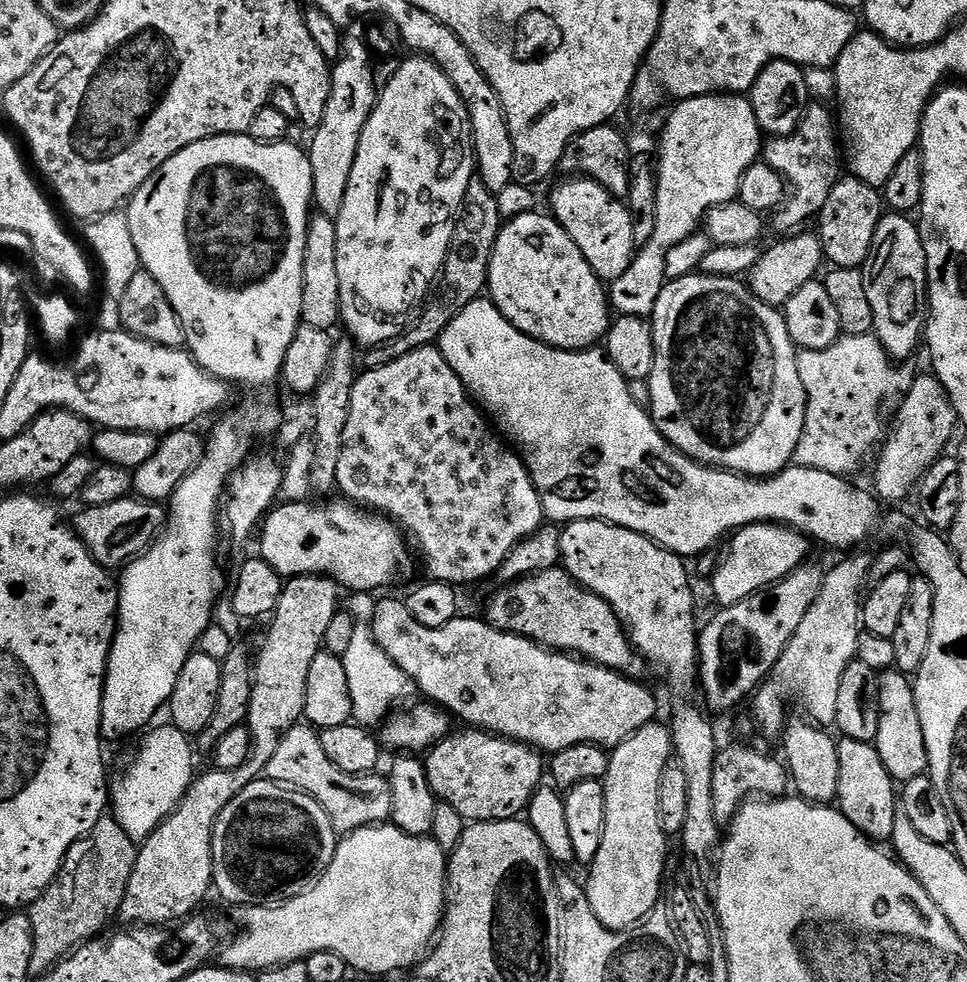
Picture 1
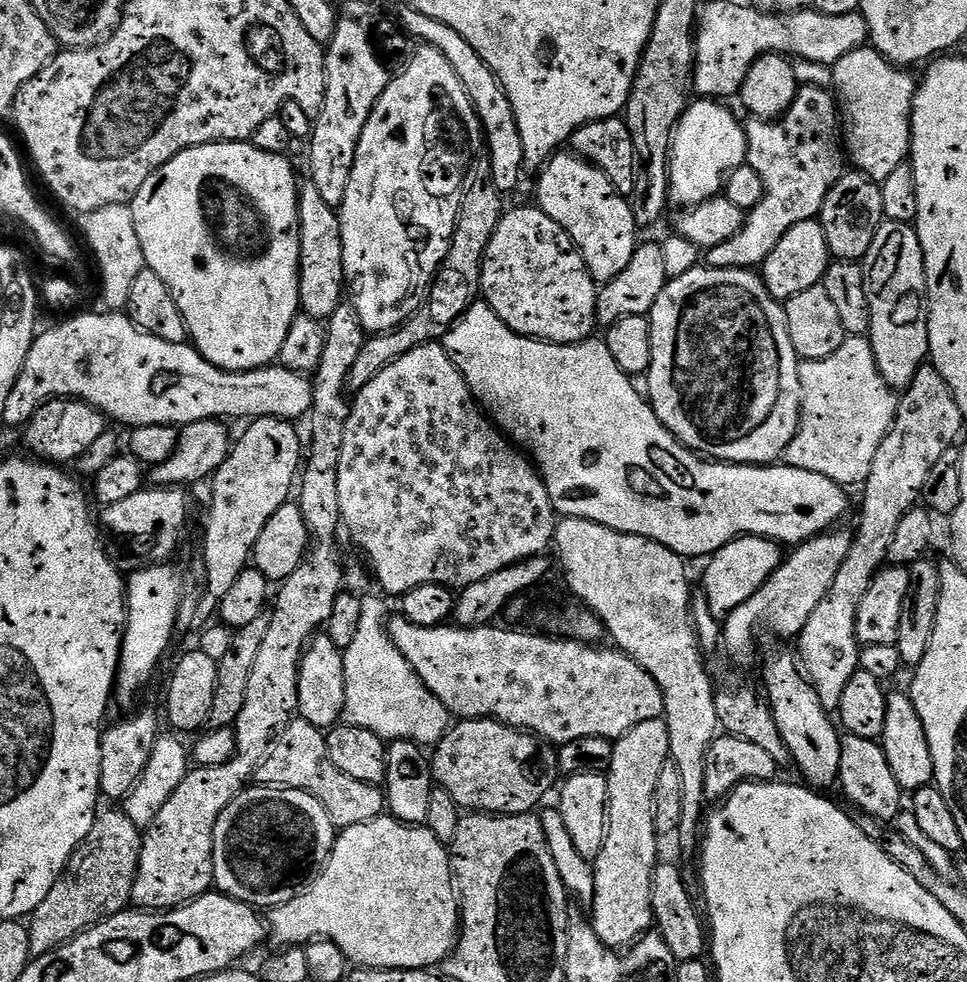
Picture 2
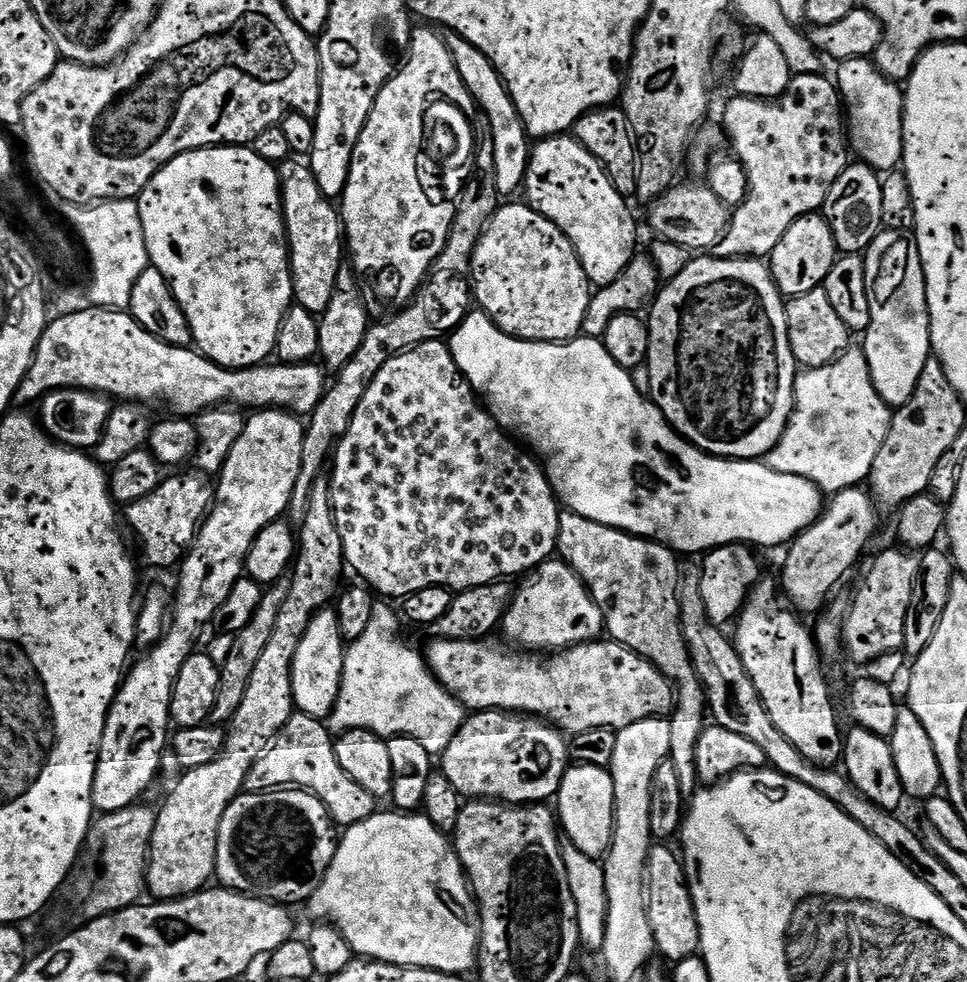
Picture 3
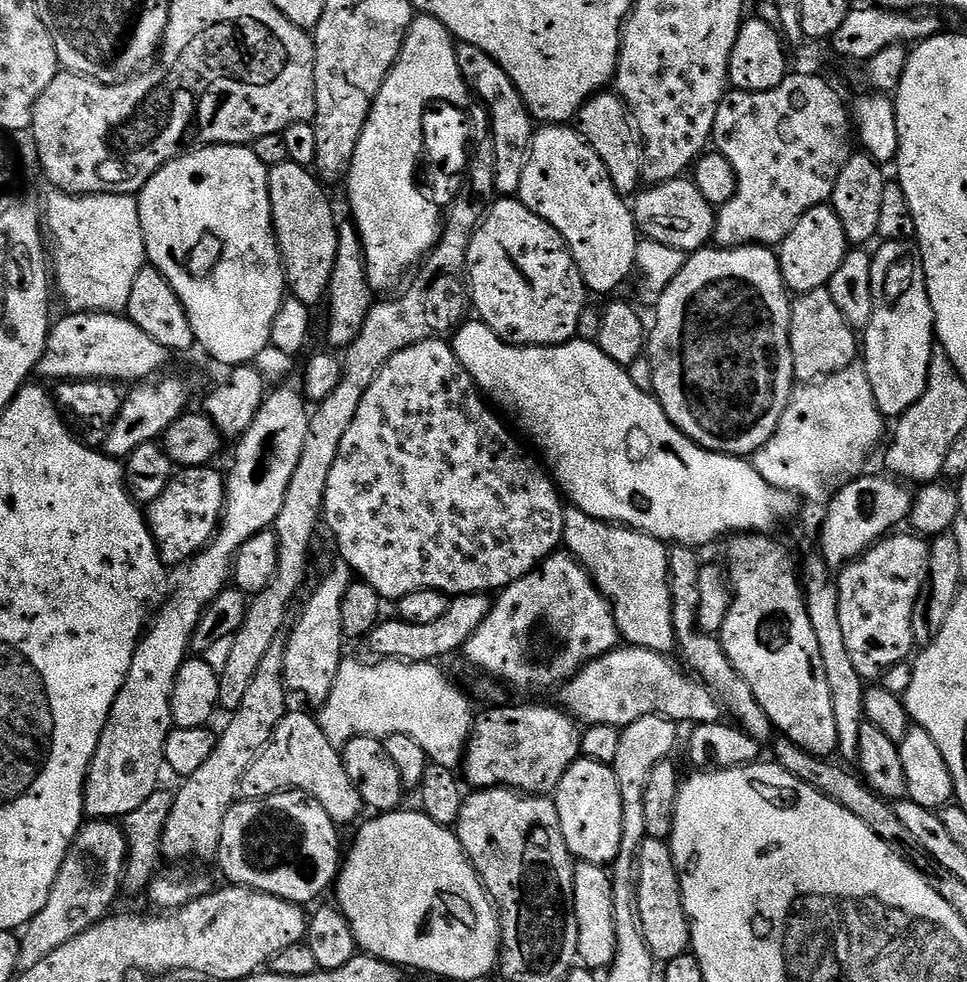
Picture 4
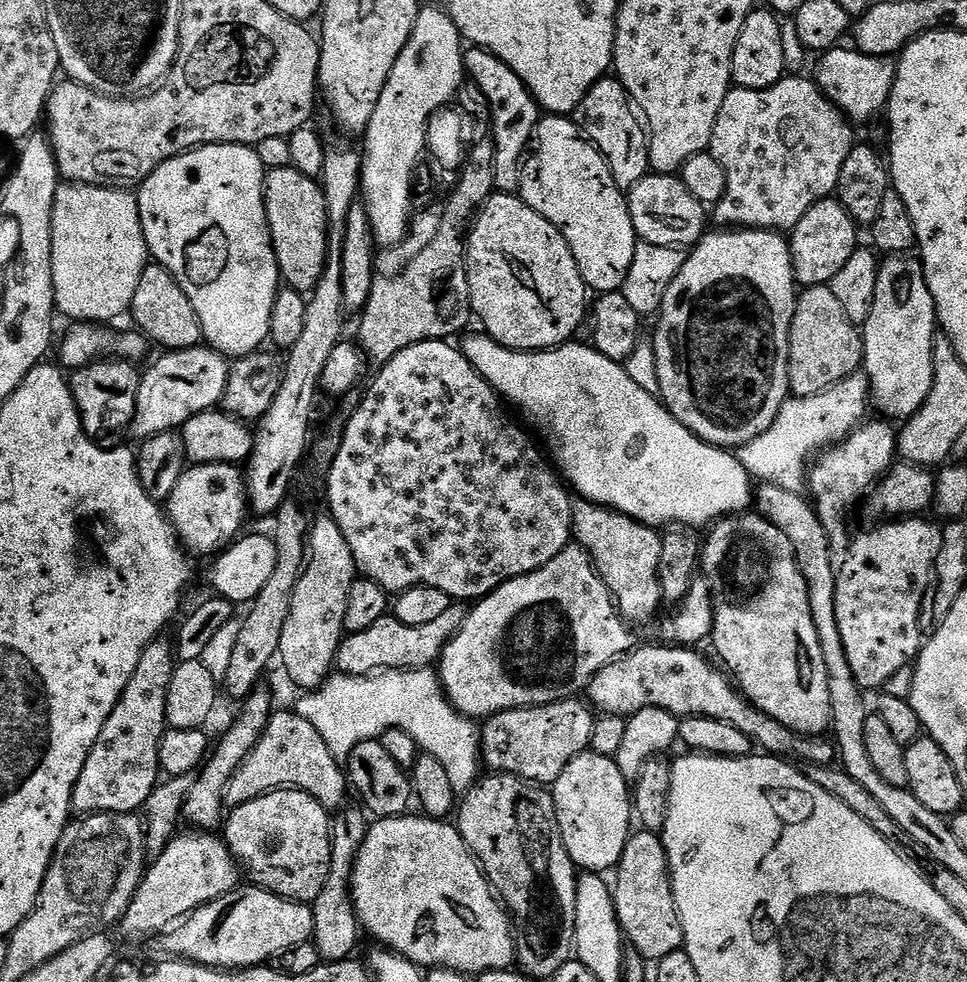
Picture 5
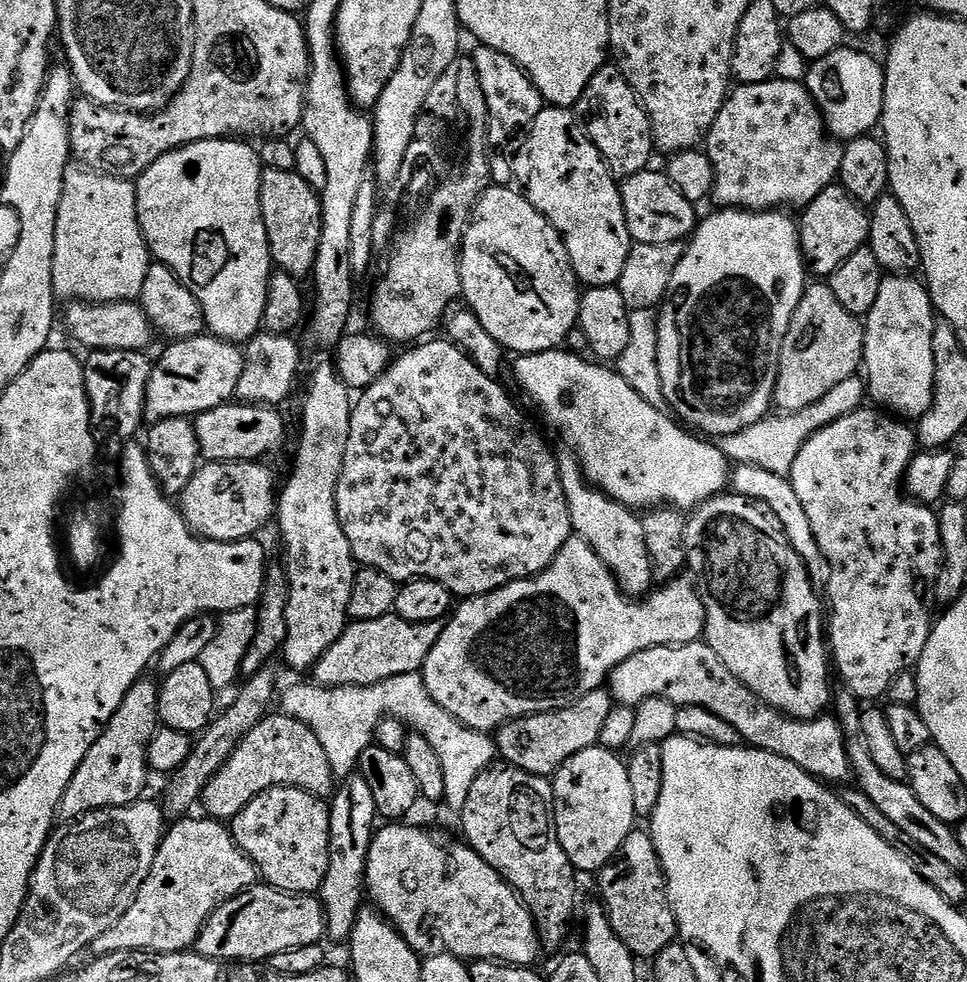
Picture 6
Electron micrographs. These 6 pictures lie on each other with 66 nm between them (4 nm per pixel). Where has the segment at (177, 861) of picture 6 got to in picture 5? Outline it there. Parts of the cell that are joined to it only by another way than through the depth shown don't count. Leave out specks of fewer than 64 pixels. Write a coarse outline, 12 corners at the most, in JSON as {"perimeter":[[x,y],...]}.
{"perimeter":[[181,831],[147,865],[126,935],[167,933],[233,892],[219,835]]}

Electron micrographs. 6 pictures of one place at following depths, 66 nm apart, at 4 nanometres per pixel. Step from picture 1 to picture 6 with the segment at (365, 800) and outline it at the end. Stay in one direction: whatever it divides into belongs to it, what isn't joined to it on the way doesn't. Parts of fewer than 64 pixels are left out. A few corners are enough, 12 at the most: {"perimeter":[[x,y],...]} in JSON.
{"perimeter":[[269,714],[210,778],[202,808],[230,822],[258,794],[337,784],[314,730]]}

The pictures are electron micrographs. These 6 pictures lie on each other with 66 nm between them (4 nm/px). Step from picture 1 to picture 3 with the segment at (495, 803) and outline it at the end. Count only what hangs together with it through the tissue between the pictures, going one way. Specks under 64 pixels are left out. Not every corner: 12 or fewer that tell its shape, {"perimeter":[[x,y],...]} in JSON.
{"perimeter":[[472,712],[439,757],[461,798],[543,804],[570,767],[537,717]]}

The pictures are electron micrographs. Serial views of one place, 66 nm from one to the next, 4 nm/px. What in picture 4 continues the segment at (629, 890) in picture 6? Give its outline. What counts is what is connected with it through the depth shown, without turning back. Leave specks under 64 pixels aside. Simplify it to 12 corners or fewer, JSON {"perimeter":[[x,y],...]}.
{"perimeter":[[667,840],[636,851],[634,915],[657,961],[692,931]]}

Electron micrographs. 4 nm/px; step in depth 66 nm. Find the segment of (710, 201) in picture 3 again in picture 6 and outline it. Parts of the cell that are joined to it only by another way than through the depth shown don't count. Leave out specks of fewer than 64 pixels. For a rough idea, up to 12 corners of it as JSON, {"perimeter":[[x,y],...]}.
{"perimeter":[[663,171],[620,184],[636,244],[687,241],[697,205]]}

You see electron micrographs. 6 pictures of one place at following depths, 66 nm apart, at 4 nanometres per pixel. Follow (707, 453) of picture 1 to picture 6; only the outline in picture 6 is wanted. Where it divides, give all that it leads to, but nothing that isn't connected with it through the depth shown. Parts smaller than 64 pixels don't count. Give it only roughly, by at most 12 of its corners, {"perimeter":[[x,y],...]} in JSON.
{"perimeter":[[784,210],[699,221],[658,308],[679,419],[773,407],[806,287]]}

